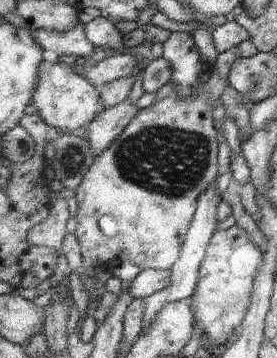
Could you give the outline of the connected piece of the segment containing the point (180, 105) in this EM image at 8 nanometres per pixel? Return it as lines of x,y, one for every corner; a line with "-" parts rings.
248,39
242,44
219,53
204,91
186,98
172,94
158,99
130,121
118,140
101,155
95,156
82,182
76,186
79,228
74,233
81,244
83,274
94,280
100,266
117,266
130,260
140,269
168,269
181,257
186,233
197,214
199,196
218,178
218,130
214,126
214,107
230,85
229,74
238,59
256,56
259,50

